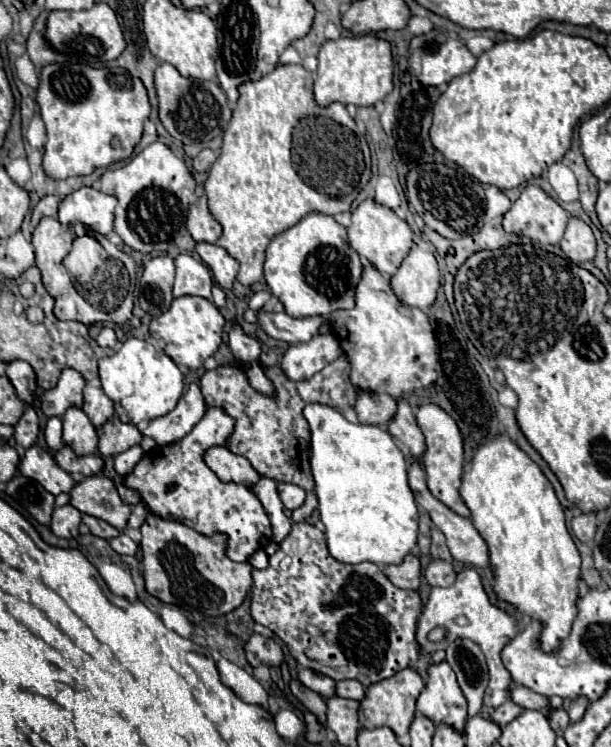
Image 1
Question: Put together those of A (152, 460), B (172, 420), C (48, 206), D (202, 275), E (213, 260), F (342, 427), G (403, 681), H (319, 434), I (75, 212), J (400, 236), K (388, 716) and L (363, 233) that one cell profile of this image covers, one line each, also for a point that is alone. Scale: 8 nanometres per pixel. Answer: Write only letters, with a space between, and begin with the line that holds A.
A
B
C
D
E
F H
G K
I
J L

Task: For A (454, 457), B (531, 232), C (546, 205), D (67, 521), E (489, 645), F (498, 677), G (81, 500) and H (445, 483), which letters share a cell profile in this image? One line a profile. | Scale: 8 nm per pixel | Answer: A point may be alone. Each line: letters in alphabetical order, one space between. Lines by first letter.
A H
B C
D
E F
G

